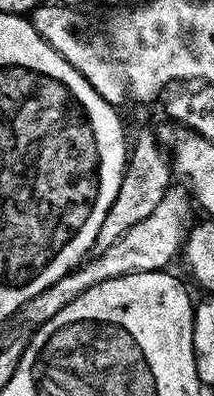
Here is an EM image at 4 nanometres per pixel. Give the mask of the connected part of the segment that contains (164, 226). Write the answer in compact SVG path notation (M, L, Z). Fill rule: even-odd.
M172 186L168 188L165 198L157 202L157 210L149 214L149 218L141 218L133 230L125 233L125 238L117 238L109 250L94 255L91 262L81 264L75 271L65 274L65 278L57 278L53 286L41 290L37 298L29 298L29 302L21 309L21 317L30 326L44 324L57 310L65 310L73 298L77 298L85 290L105 282L109 278L121 278L125 274L137 274L138 272L158 272L168 267L171 259L180 255L183 241L187 238L189 223L187 215L193 209L193 200L188 189L183 186Z

